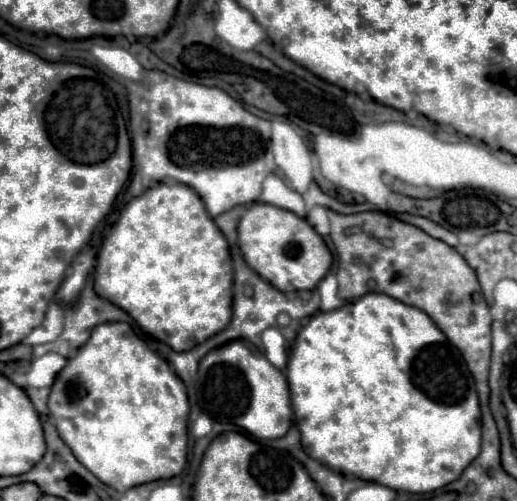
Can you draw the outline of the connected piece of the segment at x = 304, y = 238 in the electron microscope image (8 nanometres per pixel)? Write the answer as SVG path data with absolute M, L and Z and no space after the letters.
M253 203L239 221L239 249L251 269L283 293L313 291L331 267L331 253L315 229L291 211Z

